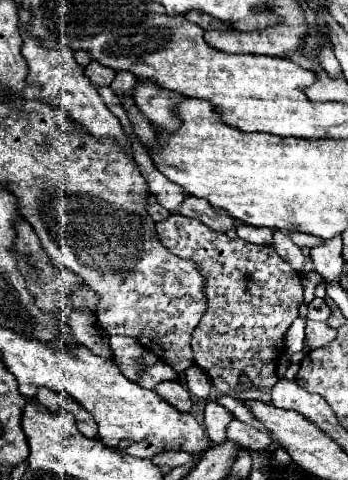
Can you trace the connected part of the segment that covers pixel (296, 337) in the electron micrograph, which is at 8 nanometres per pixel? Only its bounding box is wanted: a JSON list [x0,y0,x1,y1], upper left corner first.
[285,317,305,353]

